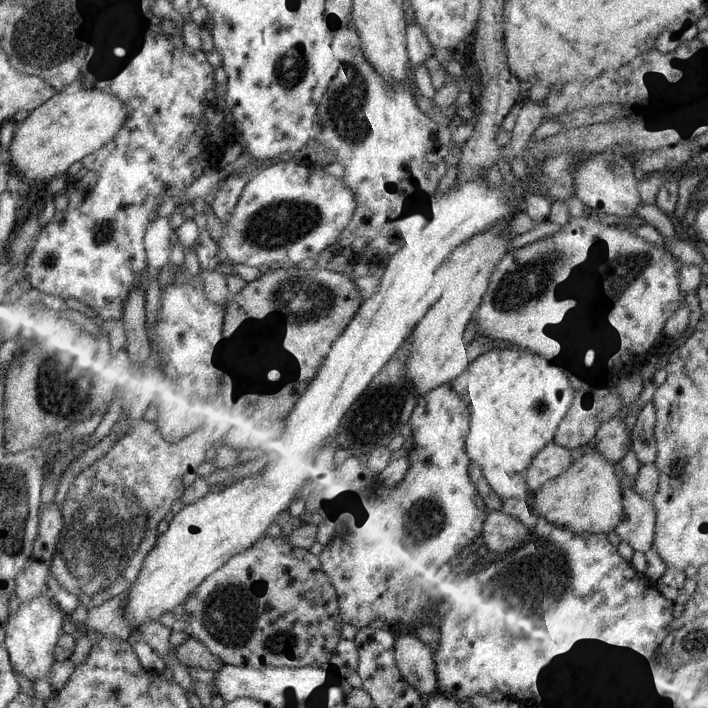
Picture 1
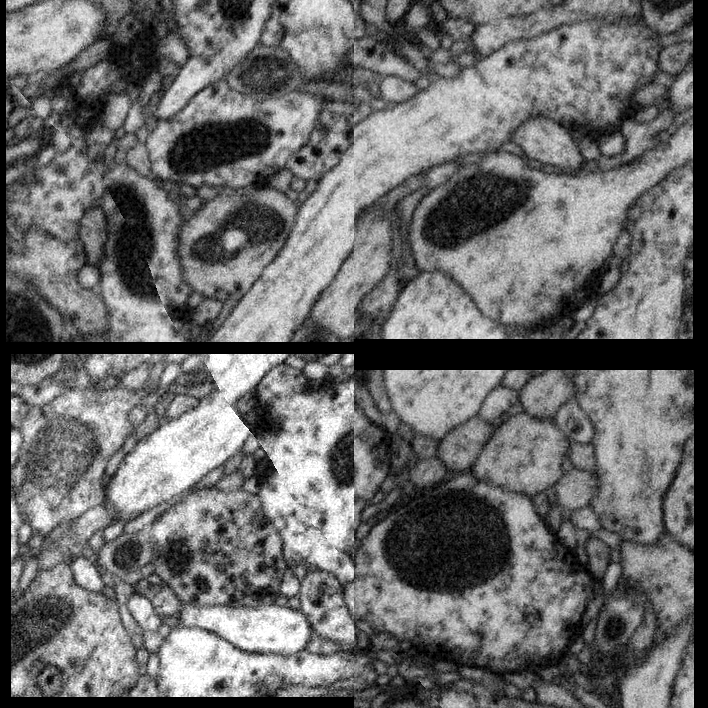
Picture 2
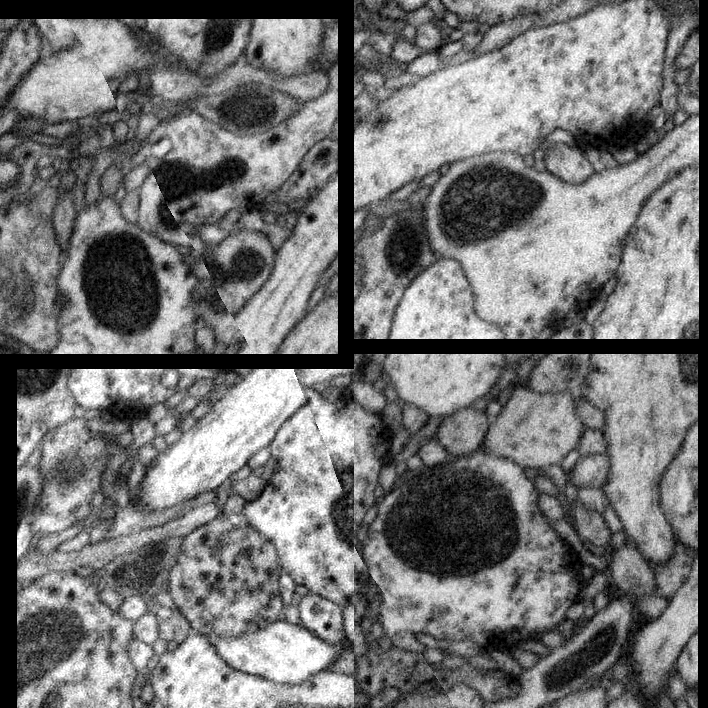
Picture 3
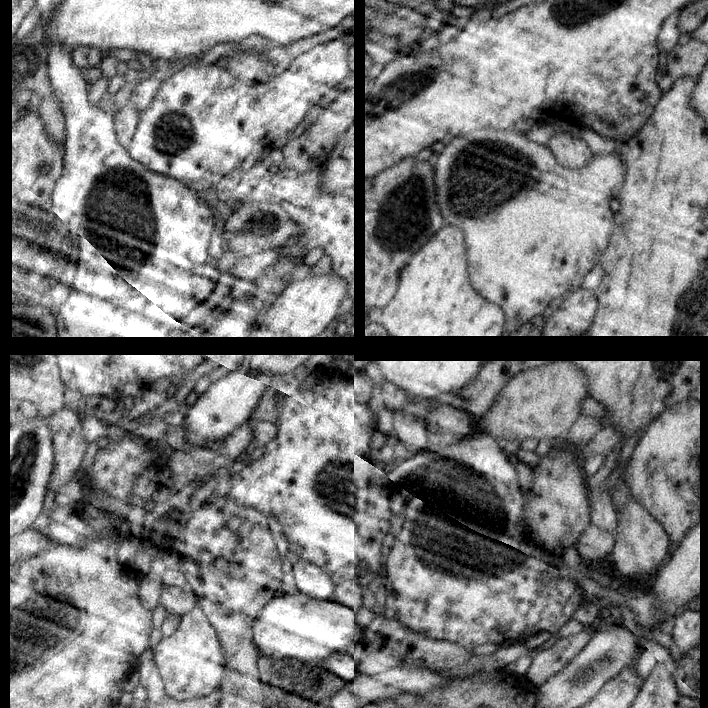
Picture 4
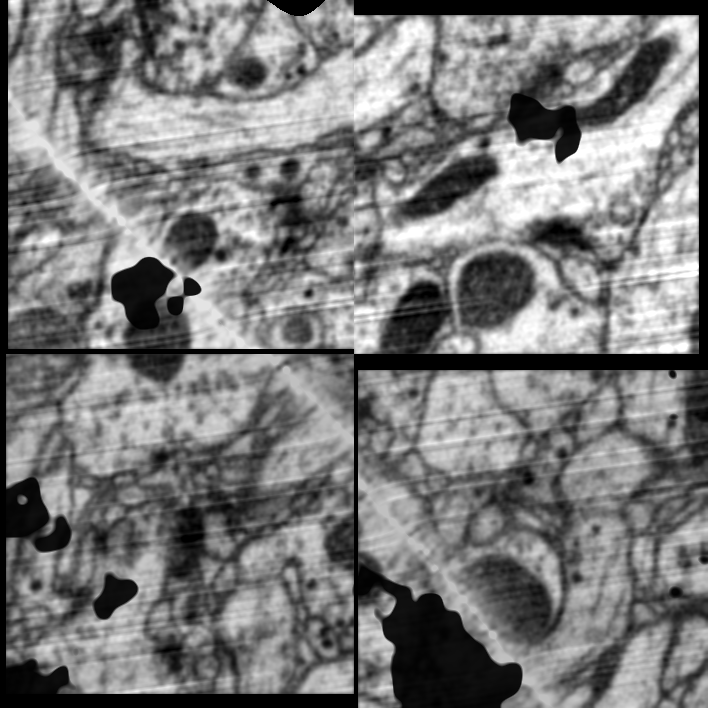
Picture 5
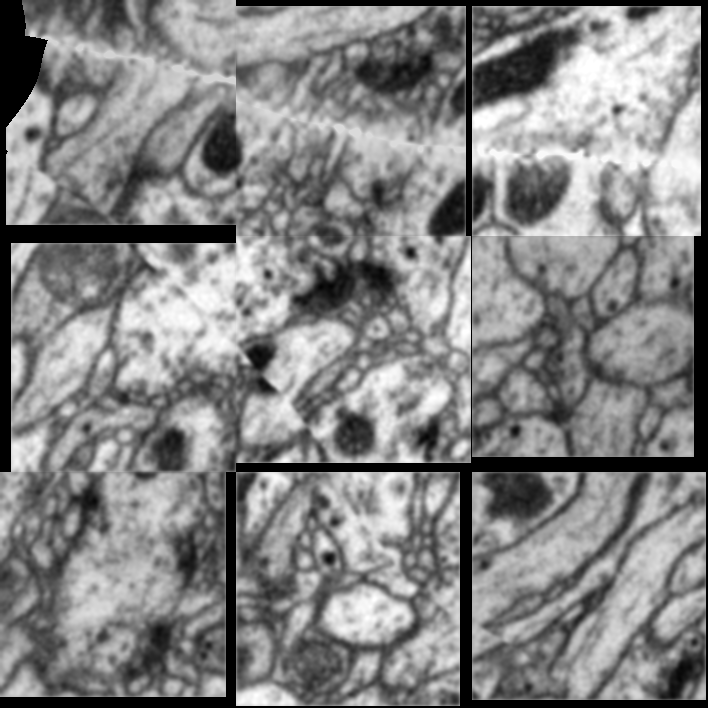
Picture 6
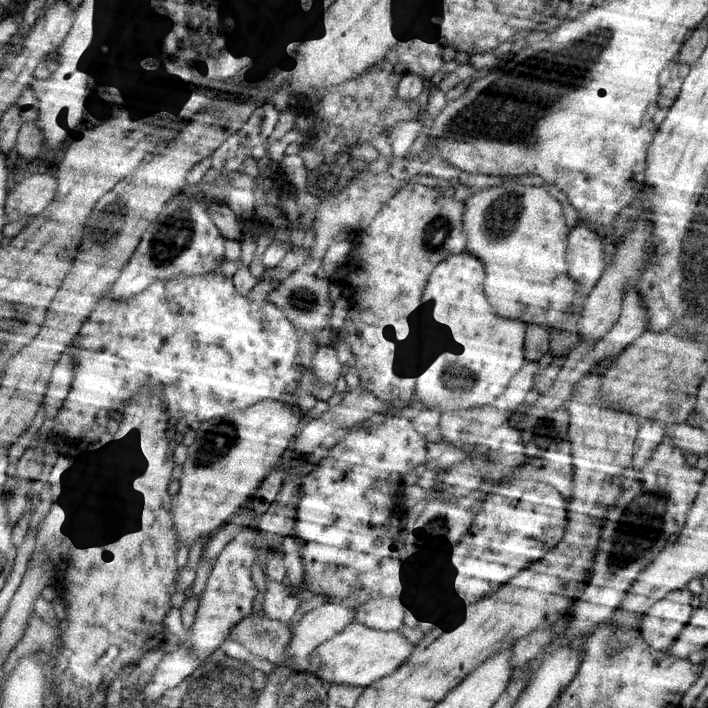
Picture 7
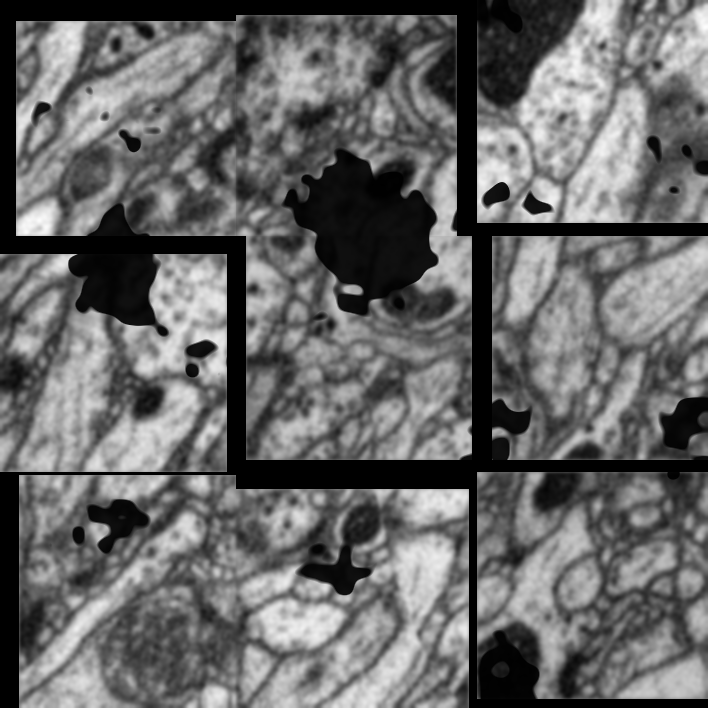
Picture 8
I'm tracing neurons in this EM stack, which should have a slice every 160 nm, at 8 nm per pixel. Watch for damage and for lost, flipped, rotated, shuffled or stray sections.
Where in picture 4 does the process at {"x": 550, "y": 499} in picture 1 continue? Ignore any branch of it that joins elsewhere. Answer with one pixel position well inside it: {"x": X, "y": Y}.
{"x": 543, "y": 402}

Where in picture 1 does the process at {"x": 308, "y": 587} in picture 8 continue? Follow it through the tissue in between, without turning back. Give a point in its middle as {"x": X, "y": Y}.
{"x": 416, "y": 661}

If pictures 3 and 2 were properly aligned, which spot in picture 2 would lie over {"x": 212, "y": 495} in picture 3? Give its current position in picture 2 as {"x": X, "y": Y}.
{"x": 210, "y": 472}

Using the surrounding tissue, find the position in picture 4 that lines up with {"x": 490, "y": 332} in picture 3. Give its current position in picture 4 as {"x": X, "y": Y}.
{"x": 494, "y": 311}

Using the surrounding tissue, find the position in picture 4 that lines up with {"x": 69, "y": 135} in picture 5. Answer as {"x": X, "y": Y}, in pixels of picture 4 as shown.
{"x": 59, "y": 17}

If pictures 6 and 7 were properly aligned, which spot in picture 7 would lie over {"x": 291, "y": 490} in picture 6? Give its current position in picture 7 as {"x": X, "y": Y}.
{"x": 257, "y": 539}

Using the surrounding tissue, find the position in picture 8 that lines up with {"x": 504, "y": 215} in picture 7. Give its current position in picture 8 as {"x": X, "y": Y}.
{"x": 445, "y": 179}

